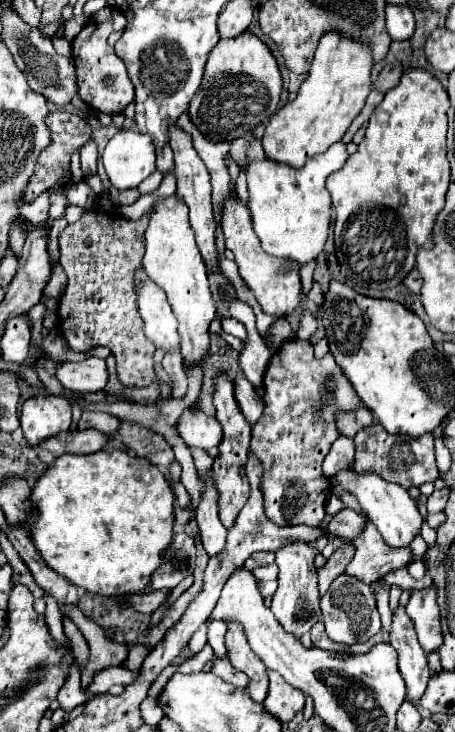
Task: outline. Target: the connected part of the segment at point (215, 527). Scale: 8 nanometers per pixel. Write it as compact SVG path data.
M205 473L201 477L209 483L209 487L203 495L203 501L199 503L199 509L197 509L197 523L201 529L201 541L203 541L207 555L215 557L215 555L223 553L223 545L227 541L227 529L223 527L223 523L219 521L219 515L217 515L217 499L219 497L213 487L211 475Z

